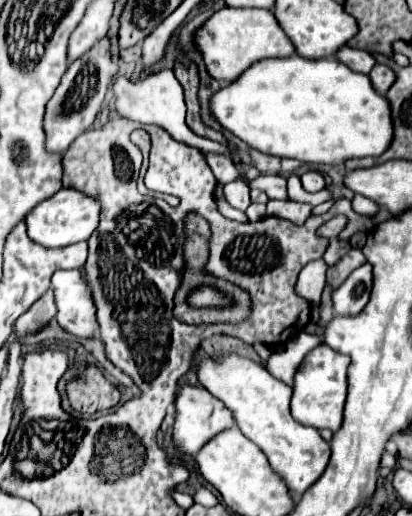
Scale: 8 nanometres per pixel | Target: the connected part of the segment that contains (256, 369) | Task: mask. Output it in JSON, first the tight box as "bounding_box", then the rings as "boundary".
{"bounding_box":[198,353,330,495],"boundary":[[[236,353],[220,359],[202,359],[198,363],[198,379],[214,397],[232,409],[240,431],[254,441],[268,457],[274,471],[288,483],[294,495],[302,495],[324,473],[330,459],[330,445],[320,437],[318,429],[296,423],[290,413],[292,389],[272,377],[266,367]]]}

